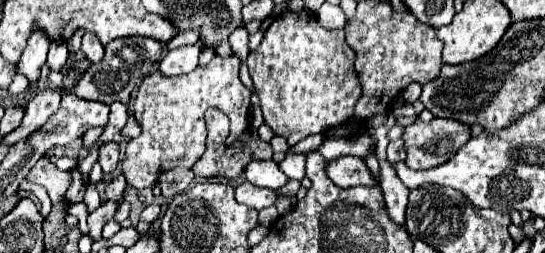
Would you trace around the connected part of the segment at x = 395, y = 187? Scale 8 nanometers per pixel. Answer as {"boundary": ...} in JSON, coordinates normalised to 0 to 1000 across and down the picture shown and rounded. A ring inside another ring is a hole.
{"boundary":[[[697,636],[697,668],[701,668],[701,700],[697,700],[697,739],[705,723],[705,810],[712,834],[712,858],[727,881],[727,889],[741,889],[741,834],[745,834],[745,802],[749,802],[749,747],[741,739],[741,723],[734,723],[723,692],[723,668],[708,644]]]}

